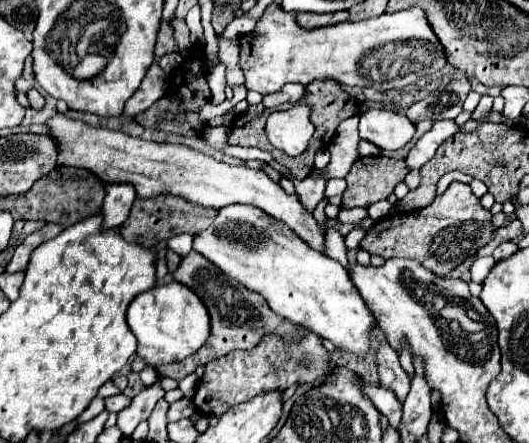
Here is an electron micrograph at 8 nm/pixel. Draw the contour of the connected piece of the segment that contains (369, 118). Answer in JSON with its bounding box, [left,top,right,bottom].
[360,110,414,150]

